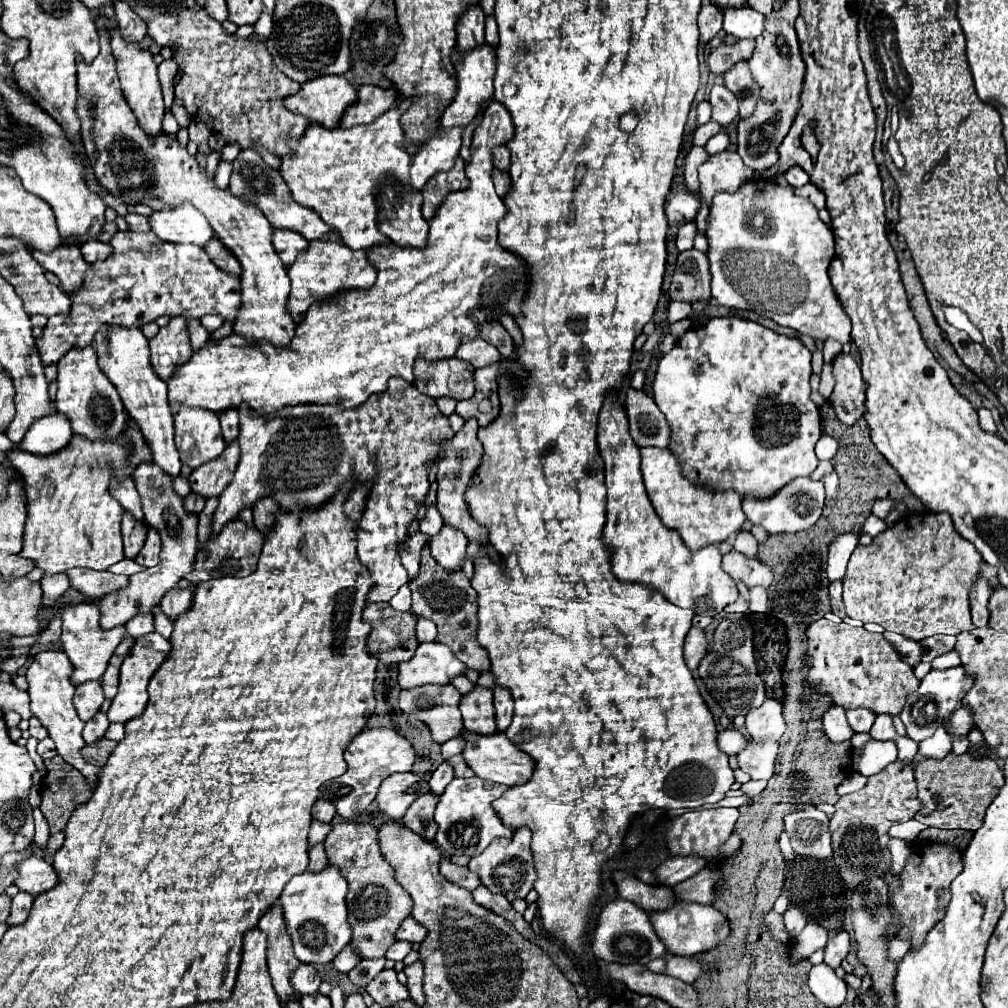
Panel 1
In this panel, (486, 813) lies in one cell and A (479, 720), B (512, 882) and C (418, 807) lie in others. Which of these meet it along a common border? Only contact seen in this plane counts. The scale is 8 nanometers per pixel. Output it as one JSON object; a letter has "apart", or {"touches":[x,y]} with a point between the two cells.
{"A":"apart","B":{"touches":[491,842]},"C":{"touches":[434,819]}}

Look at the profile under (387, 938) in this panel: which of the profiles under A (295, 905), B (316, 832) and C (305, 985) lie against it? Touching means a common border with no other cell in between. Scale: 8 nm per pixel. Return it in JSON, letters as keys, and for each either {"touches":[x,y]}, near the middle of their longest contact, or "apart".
{"A":{"touches":[345,899]},"B":{"touches":[328,833]},"C":"apart"}

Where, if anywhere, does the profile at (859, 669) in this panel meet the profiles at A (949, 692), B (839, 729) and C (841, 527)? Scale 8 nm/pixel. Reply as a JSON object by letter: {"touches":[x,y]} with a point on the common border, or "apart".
{"A":{"touches":[909,694]},"B":{"touches":[839,705]},"C":{"touches":[815,619]}}

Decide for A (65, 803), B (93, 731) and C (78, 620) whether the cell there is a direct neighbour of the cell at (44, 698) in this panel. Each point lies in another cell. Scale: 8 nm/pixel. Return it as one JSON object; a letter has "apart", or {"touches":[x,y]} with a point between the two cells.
{"A":{"touches":[75,768]},"B":{"touches":[81,733]},"C":{"touches":[70,663]}}

